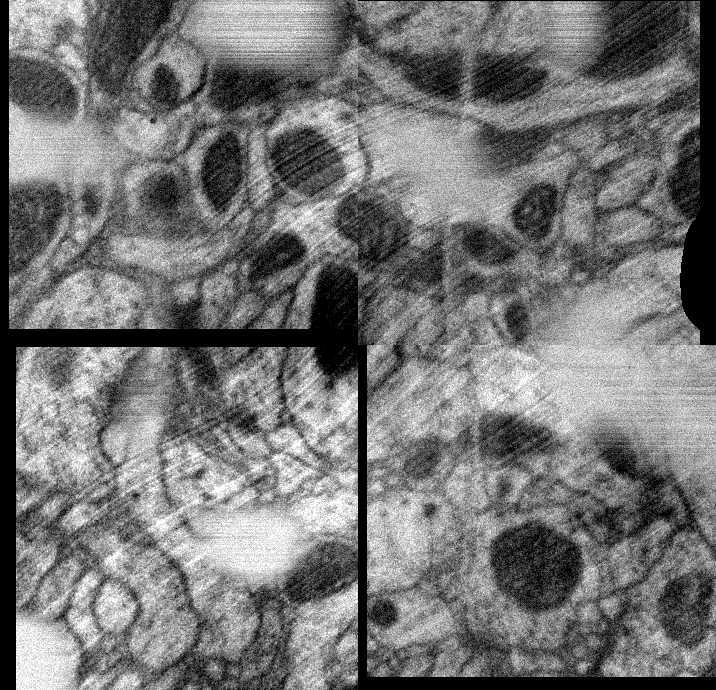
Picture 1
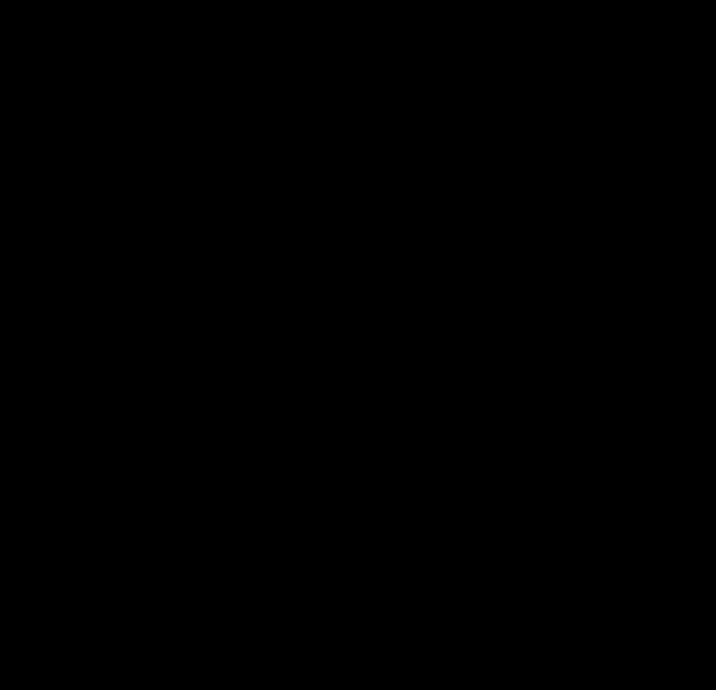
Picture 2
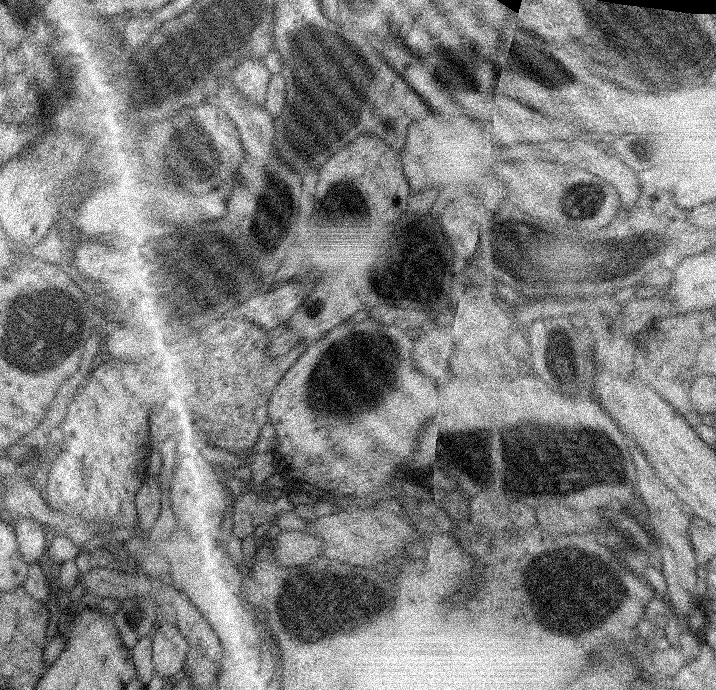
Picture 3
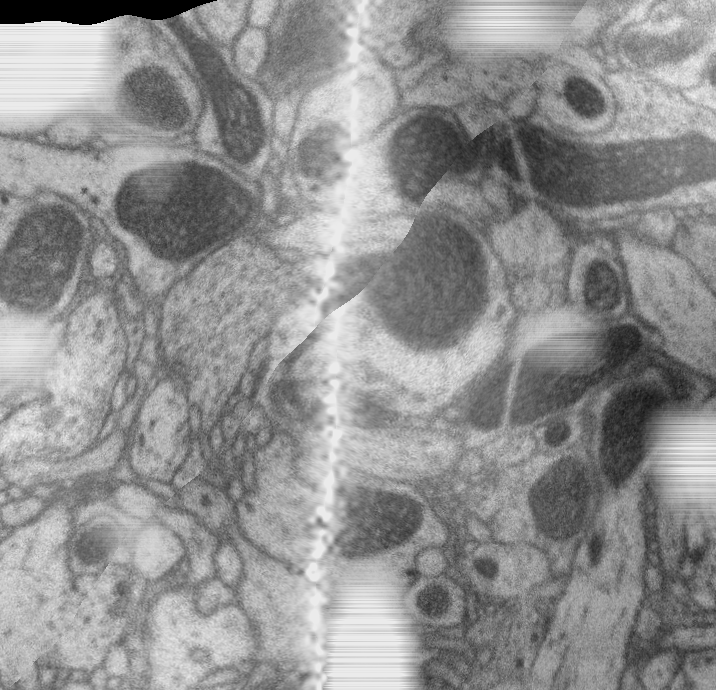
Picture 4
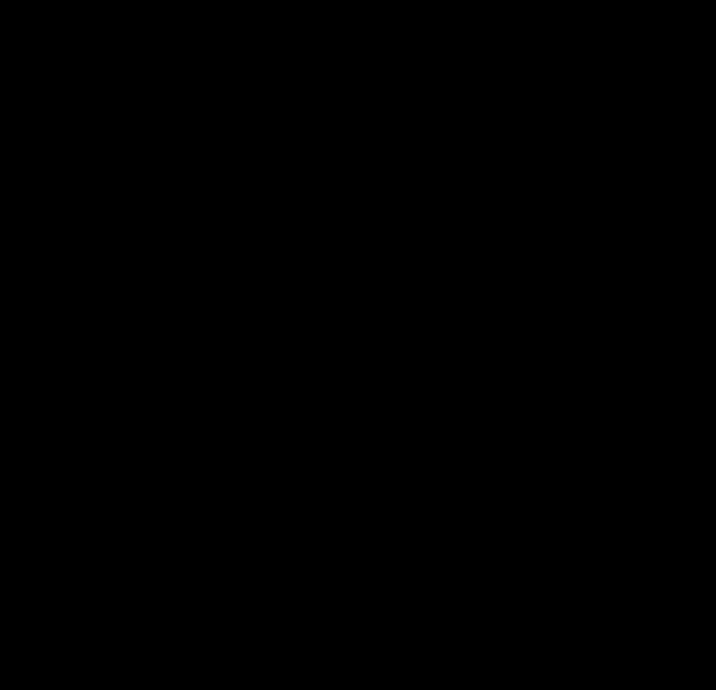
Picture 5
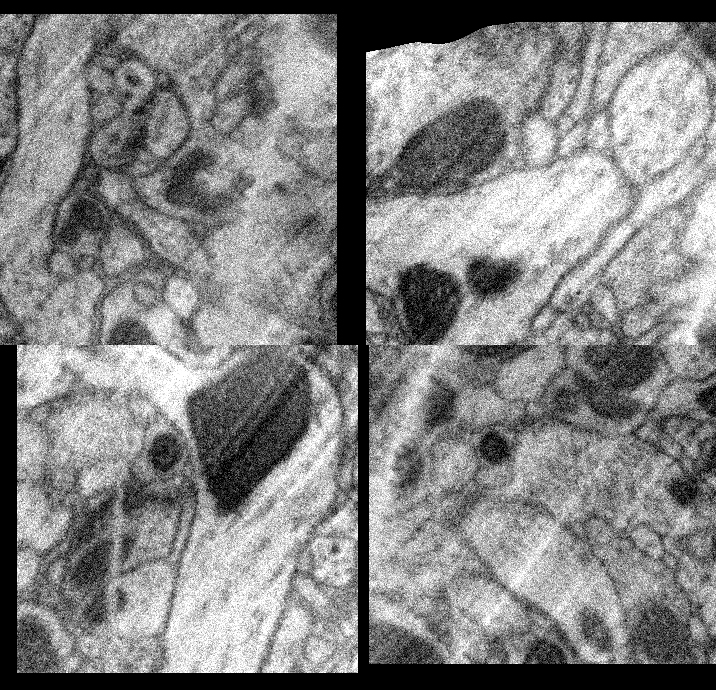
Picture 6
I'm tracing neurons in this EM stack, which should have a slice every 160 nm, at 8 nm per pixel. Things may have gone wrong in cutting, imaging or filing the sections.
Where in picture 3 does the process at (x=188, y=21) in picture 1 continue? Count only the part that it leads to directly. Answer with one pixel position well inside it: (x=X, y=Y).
(x=251, y=78)

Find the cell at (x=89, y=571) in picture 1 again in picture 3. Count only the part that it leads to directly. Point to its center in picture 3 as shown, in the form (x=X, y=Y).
(x=142, y=651)

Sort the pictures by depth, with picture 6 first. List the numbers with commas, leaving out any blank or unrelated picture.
6, 4, 3, 1

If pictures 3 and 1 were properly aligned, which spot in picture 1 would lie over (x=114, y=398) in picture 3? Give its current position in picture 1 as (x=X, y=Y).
(x=81, y=315)

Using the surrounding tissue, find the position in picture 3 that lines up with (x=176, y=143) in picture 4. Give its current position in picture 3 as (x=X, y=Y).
(x=208, y=201)

